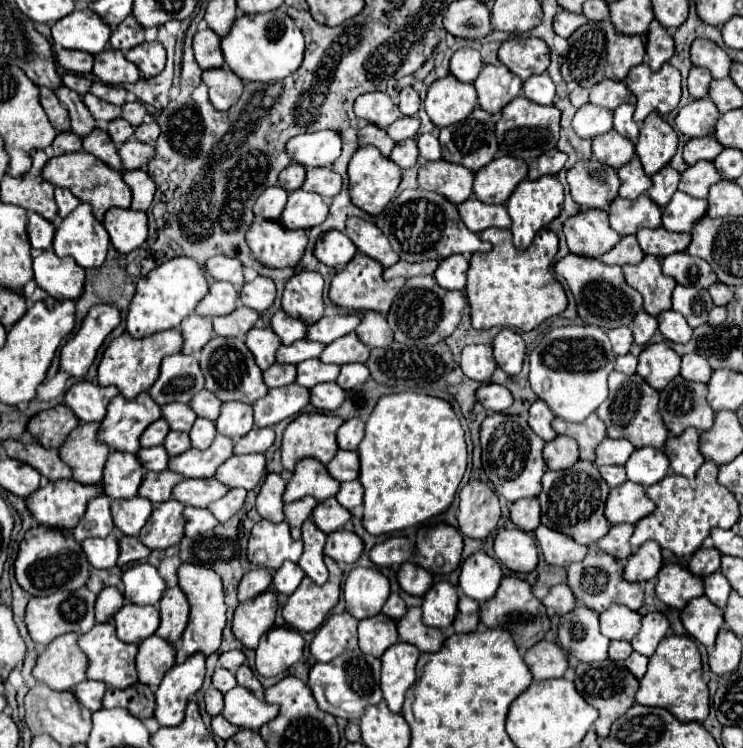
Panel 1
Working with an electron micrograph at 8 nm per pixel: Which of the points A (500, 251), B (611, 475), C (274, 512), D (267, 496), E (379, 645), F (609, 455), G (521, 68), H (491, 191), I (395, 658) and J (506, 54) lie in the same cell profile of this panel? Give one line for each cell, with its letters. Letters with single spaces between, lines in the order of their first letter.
A
B
C D
E
F
G J
H
I

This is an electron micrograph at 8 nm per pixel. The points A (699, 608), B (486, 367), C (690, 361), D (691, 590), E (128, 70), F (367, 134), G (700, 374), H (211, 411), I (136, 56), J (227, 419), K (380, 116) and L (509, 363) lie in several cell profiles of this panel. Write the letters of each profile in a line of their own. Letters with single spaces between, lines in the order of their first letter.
A
B
C G
D
E
F
H
I
J
K
L

